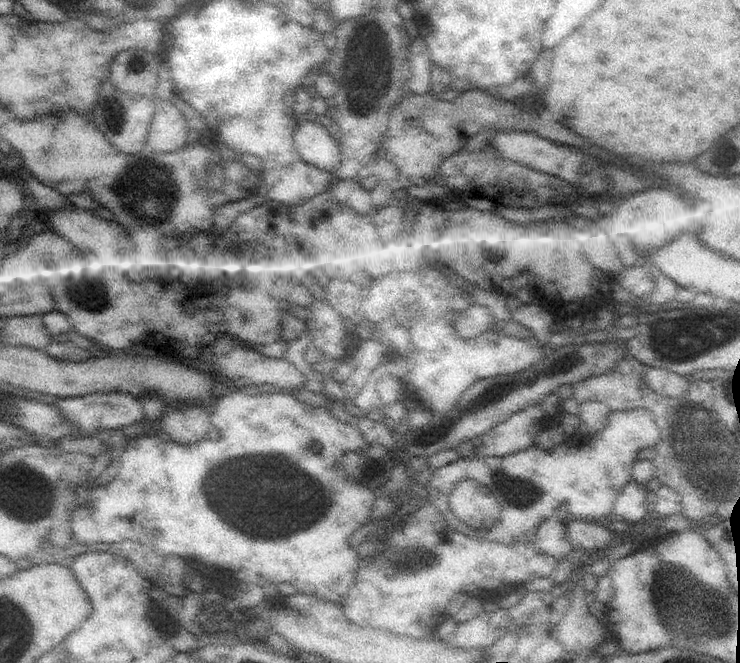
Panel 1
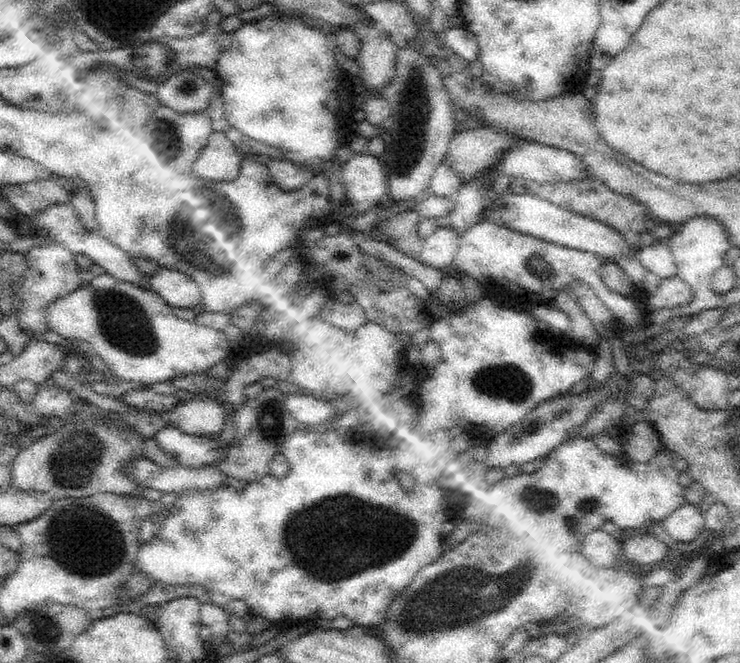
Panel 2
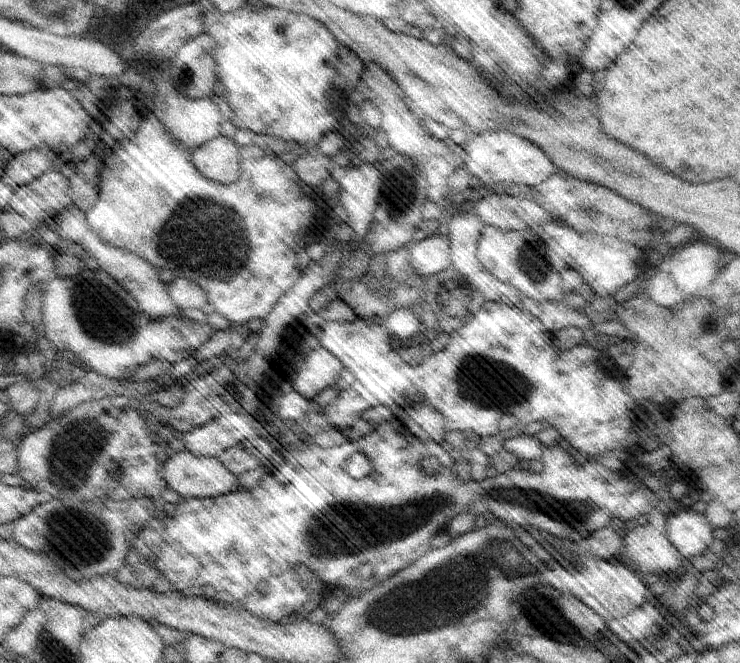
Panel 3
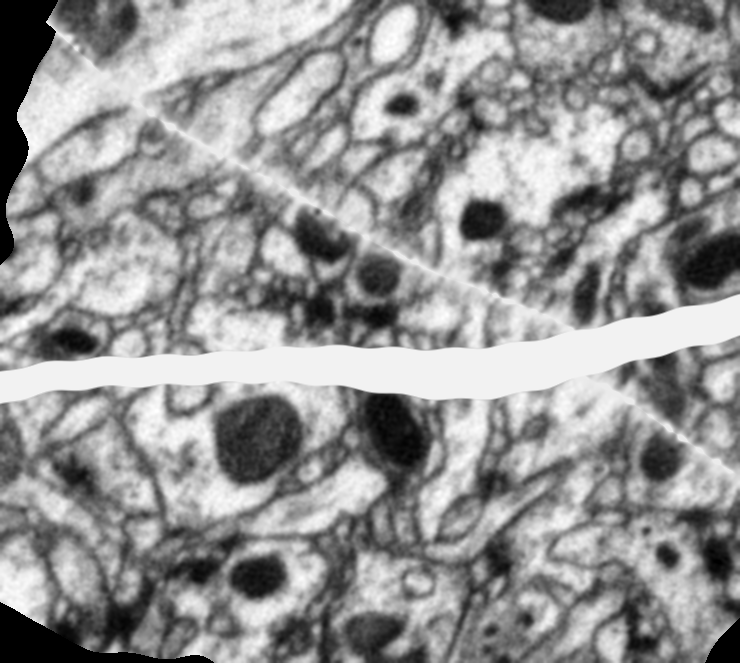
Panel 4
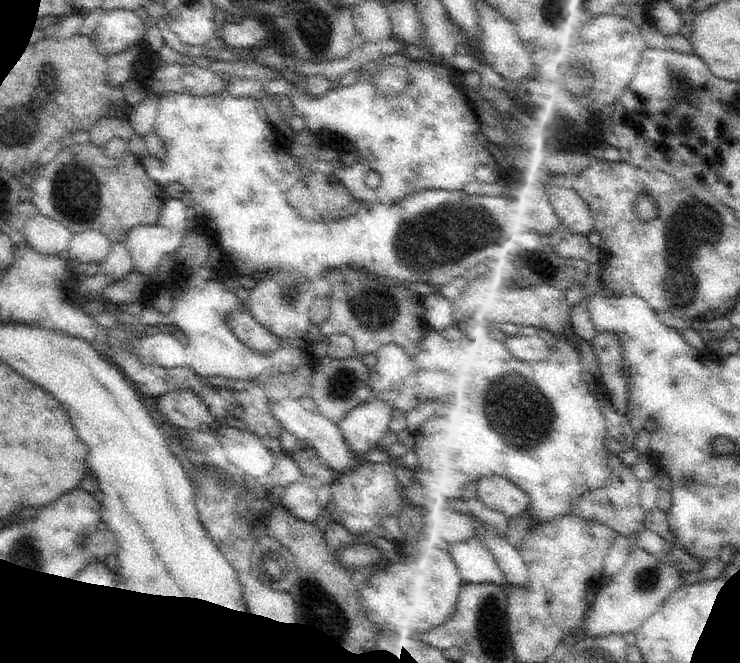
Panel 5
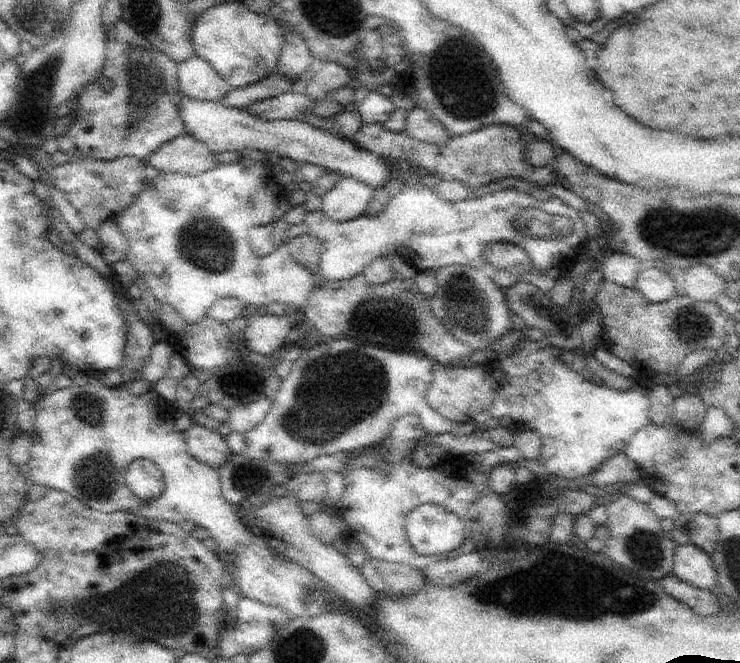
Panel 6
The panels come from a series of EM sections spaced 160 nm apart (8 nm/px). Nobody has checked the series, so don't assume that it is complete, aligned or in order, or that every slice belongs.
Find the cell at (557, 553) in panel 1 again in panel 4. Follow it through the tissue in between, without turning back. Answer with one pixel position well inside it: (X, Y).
(690, 194)

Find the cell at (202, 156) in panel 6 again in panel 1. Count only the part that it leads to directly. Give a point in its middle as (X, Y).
(169, 133)

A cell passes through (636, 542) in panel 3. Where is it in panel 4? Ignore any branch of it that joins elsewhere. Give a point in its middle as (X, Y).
(714, 152)

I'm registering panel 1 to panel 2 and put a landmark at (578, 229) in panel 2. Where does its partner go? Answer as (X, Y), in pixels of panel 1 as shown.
(520, 208)

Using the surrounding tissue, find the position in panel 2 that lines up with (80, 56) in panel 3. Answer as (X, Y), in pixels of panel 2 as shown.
(74, 54)

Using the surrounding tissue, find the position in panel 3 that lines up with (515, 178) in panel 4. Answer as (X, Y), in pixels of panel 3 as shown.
(520, 383)

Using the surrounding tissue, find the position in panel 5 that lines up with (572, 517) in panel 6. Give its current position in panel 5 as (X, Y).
(253, 54)

